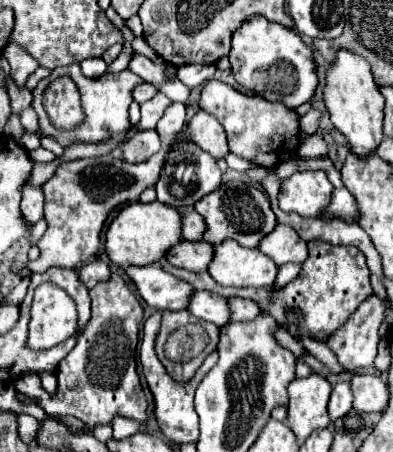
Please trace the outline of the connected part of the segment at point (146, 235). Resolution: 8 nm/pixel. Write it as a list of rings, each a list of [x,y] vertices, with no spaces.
[[[162,202],[128,204],[106,230],[106,254],[116,266],[148,266],[158,262],[172,246],[182,240],[182,214]]]

